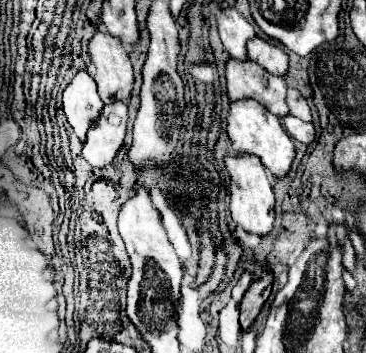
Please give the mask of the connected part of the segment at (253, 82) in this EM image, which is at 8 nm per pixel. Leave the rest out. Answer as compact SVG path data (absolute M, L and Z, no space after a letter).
M227 62L227 96L231 102L237 100L257 100L271 114L285 118L289 106L285 102L287 84L285 78L275 78L273 74L263 74L255 62Z

